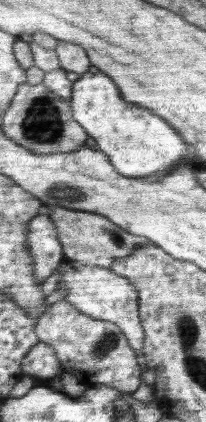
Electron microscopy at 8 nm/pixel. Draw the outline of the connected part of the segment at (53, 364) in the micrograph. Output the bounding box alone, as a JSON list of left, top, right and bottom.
[22,341,63,379]

